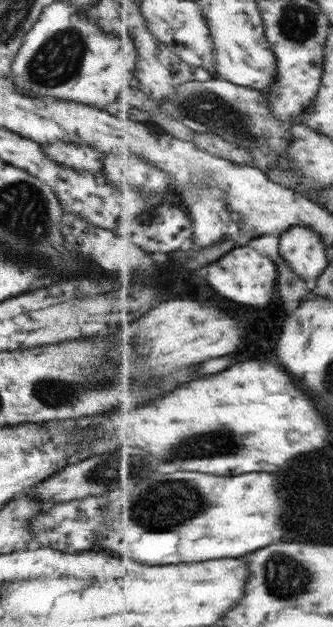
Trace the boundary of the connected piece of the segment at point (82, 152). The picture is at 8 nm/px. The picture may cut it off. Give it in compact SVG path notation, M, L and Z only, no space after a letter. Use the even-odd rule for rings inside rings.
M54 142L54 144L40 144L42 152L58 166L68 166L80 172L100 172L103 157L100 152L90 150L88 146L76 146L66 142Z

